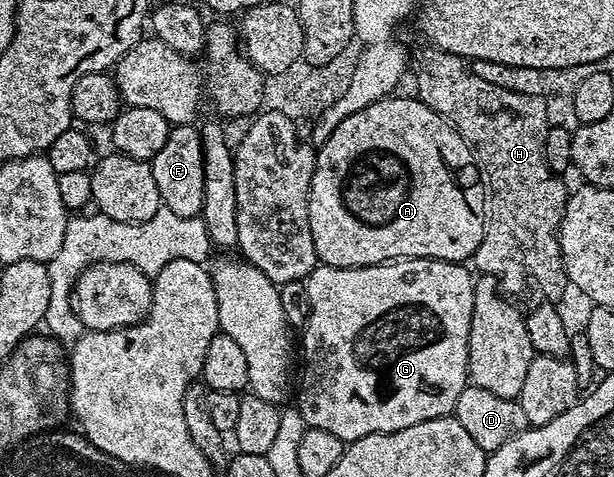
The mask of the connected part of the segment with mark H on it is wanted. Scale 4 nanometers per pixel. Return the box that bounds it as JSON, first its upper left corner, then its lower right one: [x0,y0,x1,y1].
[414,45,570,301]

